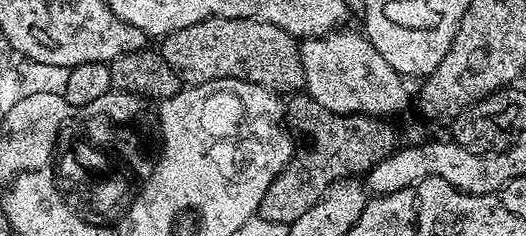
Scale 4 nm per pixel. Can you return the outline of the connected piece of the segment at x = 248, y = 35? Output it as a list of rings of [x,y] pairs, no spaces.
[[[207,18],[190,28],[182,28],[173,34],[167,34],[159,43],[160,54],[180,76],[181,83],[188,86],[206,84],[219,78],[246,80],[258,84],[267,90],[274,90],[281,96],[291,96],[304,90],[304,69],[300,55],[300,42],[282,28],[249,18]]]

